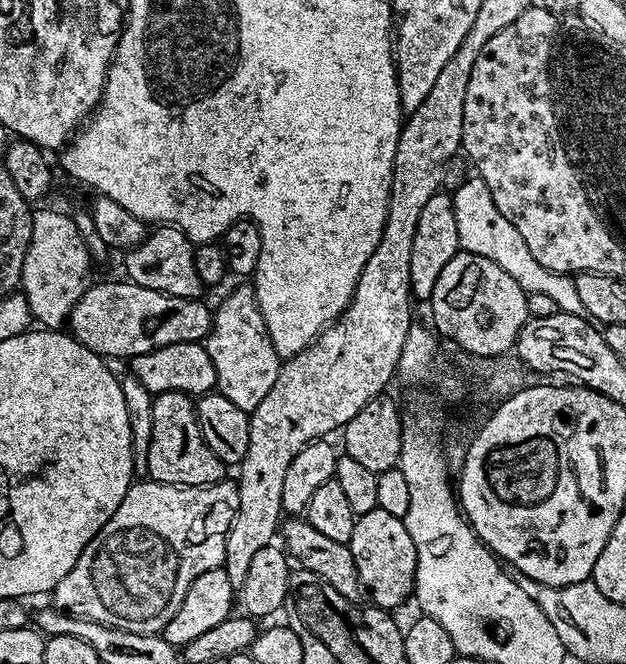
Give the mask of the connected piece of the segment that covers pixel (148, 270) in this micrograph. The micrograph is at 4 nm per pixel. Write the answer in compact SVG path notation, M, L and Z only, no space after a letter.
M156 226L153 229L153 232L151 229L145 235L138 247L129 248L123 253L127 279L138 286L164 292L167 296L197 299L201 295L202 285L198 270L194 268L192 241L186 238L181 228L175 226Z

